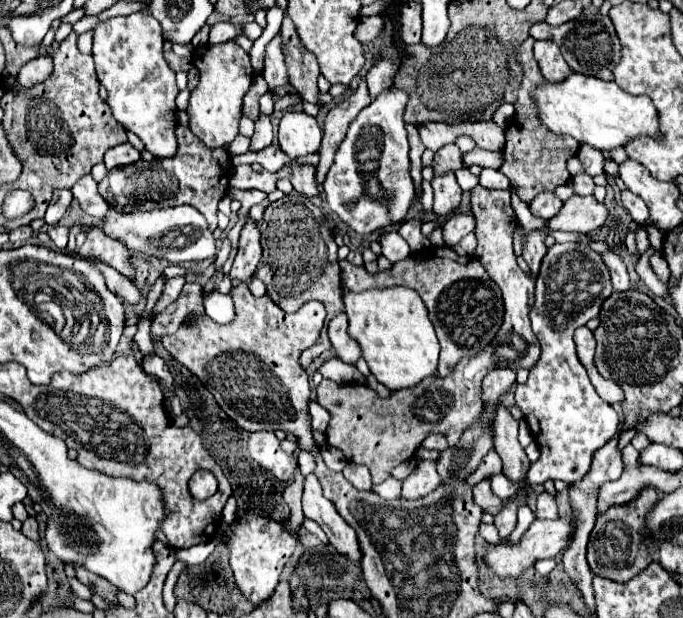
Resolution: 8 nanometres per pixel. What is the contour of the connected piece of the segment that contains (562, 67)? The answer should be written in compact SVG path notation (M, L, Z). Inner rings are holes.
M536 41L534 57L538 59L540 69L546 71L544 77L548 81L562 81L572 73L572 69L568 67L568 63L564 61L564 57L560 53L560 47L552 41Z

